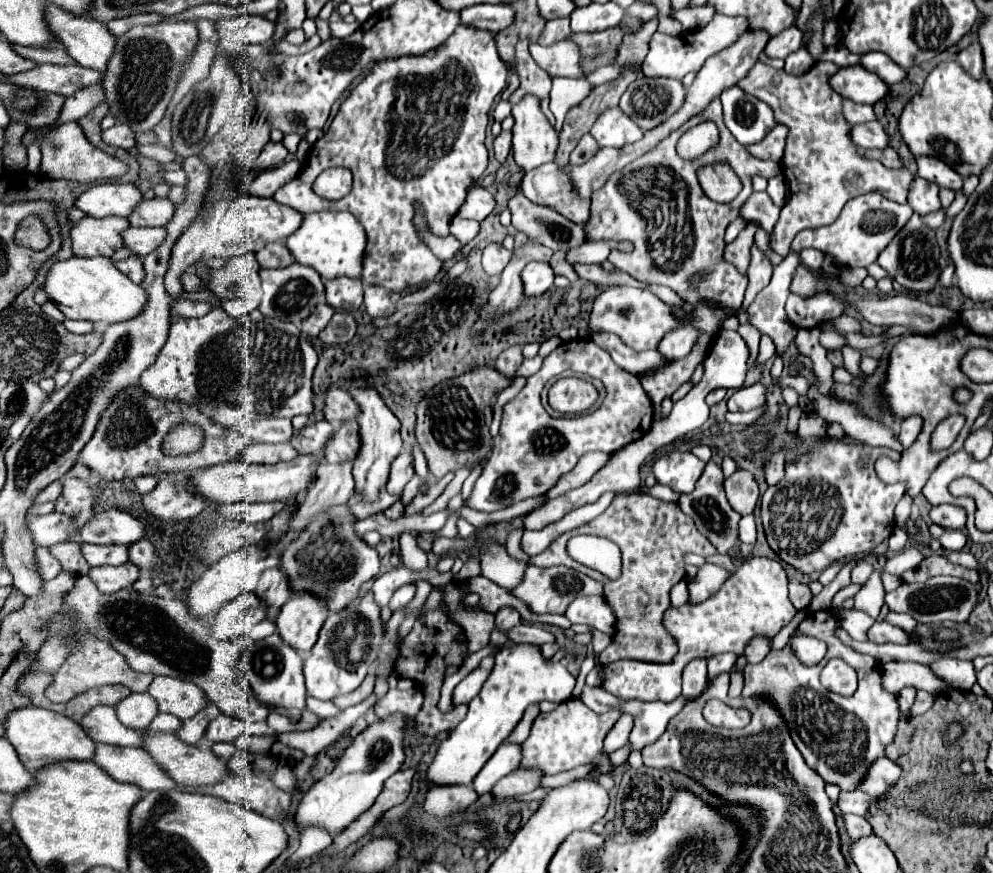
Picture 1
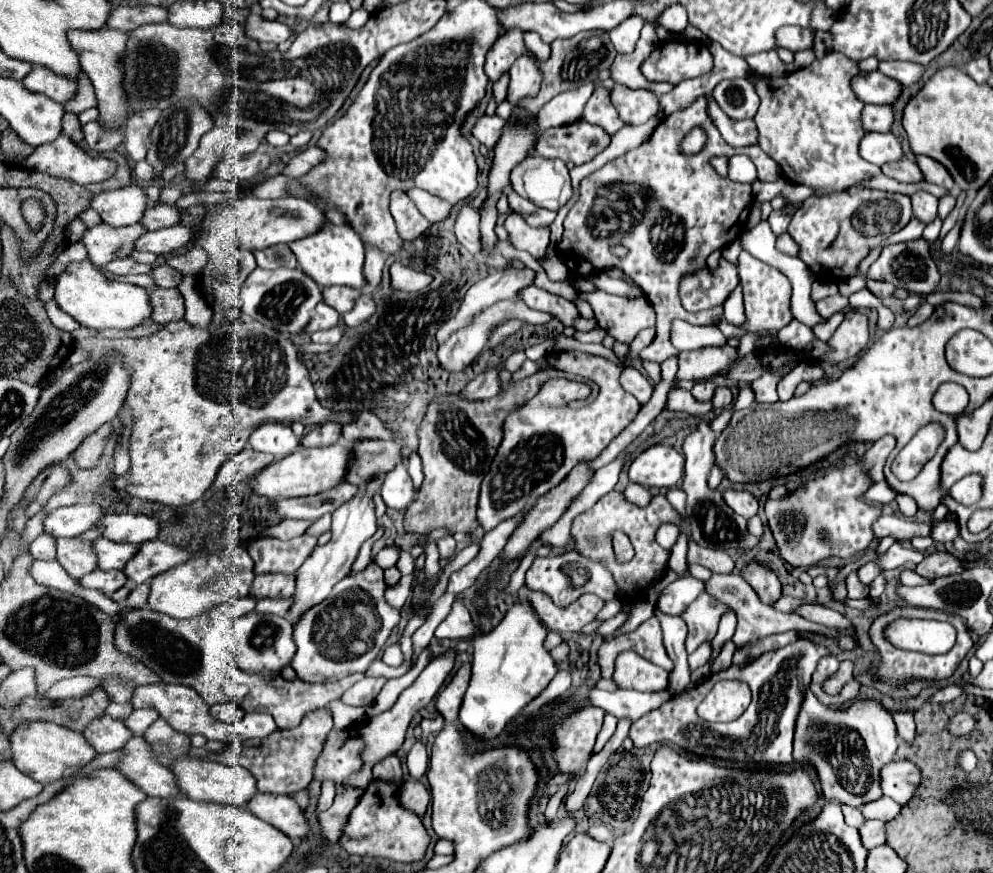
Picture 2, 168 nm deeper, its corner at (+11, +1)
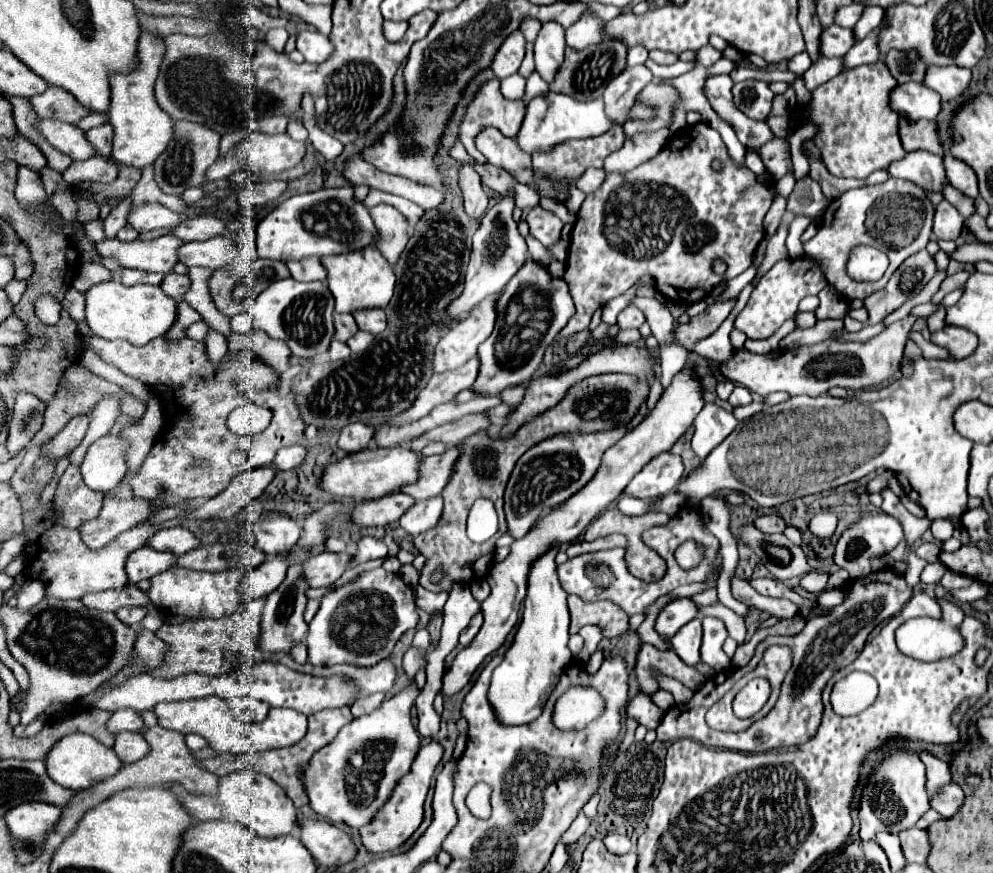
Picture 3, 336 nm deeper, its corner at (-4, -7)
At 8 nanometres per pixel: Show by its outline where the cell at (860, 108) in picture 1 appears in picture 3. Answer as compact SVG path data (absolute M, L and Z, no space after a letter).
M906 117L900 119L900 139L904 149L910 151L928 151L928 153L936 153L940 157L944 157L948 151L942 147L940 139L938 139L938 129L936 129L936 121L910 121Z

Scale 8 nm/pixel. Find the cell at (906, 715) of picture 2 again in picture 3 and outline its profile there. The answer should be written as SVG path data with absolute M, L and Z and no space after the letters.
M924 753L920 759L926 765L926 777L928 777L926 789L928 789L928 795L938 795L944 785L954 783L950 767L944 761L940 761L938 757L932 757L928 753Z

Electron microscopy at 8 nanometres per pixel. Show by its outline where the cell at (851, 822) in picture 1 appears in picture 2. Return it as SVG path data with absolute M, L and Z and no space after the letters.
M865 821L859 827L861 841L867 849L873 849L877 845L885 843L885 821Z

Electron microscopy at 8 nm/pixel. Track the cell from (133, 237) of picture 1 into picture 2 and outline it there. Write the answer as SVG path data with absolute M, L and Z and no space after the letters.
M173 225L169 229L157 229L157 231L147 231L135 241L137 251L151 251L157 255L171 253L179 247L183 247L191 239L191 229Z

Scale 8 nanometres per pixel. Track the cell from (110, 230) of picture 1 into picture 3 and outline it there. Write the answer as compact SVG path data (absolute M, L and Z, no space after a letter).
M162 235L152 241L132 241L124 243L118 239L106 239L96 243L96 251L102 257L116 257L122 267L142 269L142 271L156 271L156 273L170 273L172 267L178 263L176 249L180 249L184 241L178 237Z

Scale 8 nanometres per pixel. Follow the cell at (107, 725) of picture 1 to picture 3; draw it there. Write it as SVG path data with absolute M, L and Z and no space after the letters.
M124 731L116 735L114 751L122 763L136 763L140 757L148 755L148 743L140 733Z

